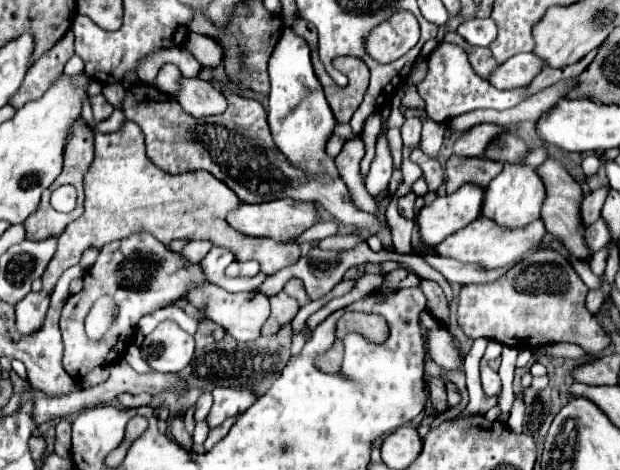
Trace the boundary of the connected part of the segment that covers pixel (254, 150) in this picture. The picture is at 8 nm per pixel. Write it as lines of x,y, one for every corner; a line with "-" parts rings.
215,80
213,84
227,98
227,110
207,118
189,116
175,98
167,96
151,84
137,82
125,92
121,112
127,120
139,124
145,134
147,156
159,164
159,168
171,174
207,170
217,180
225,182
243,202
271,202
287,196
293,200
319,202
339,224
357,226
365,236
373,236
381,228
373,214
359,212
359,208
347,200
343,180
311,180
301,174
299,168
293,168
293,164
279,152
279,148
275,148
267,126
267,112
259,102
237,96
229,82

